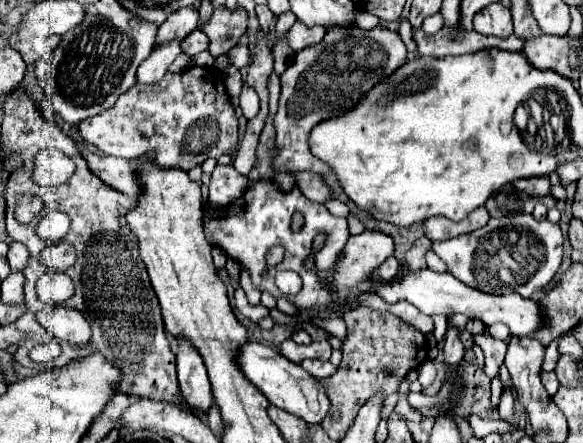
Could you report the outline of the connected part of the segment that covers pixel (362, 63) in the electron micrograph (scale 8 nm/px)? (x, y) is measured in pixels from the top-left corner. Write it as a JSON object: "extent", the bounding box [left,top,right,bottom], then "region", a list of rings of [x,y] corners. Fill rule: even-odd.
{"extent":[274,27,406,175],"region":[[[330,27],[324,39],[302,51],[296,51],[288,69],[282,73],[282,93],[278,113],[274,117],[276,125],[276,147],[278,155],[274,159],[276,171],[314,171],[320,175],[332,173],[332,169],[316,159],[308,145],[308,135],[316,123],[324,119],[344,115],[350,111],[362,95],[368,95],[376,83],[390,77],[398,67],[406,63],[406,45],[396,31],[386,27],[374,27],[370,31],[352,27]]]}

